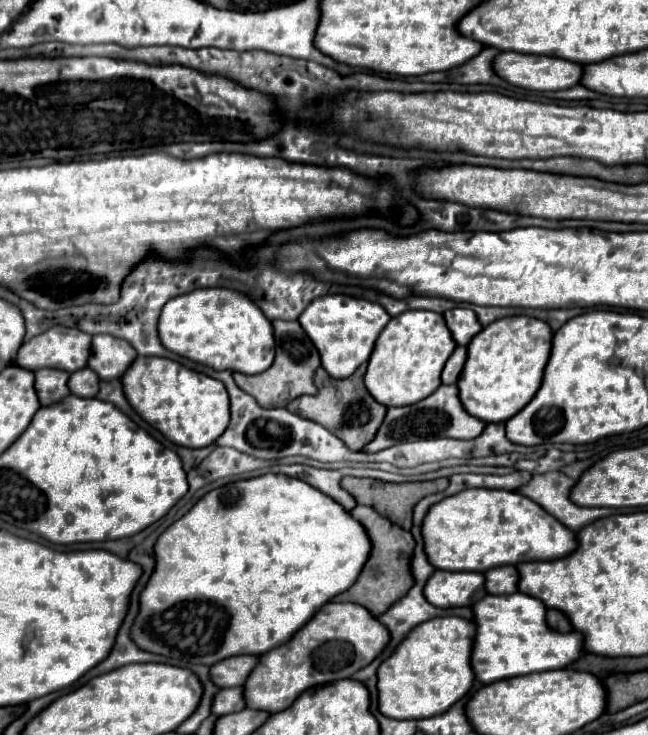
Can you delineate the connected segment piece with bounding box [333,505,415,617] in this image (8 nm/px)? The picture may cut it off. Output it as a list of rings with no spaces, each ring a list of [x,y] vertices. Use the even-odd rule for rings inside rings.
[[[357,505],[351,511],[357,519],[361,519],[361,523],[365,525],[373,549],[371,549],[371,557],[365,563],[357,583],[347,589],[345,593],[337,595],[333,601],[351,601],[351,603],[359,603],[367,609],[373,611],[373,615],[383,615],[395,601],[399,601],[401,597],[407,595],[407,591],[415,585],[413,573],[411,573],[411,559],[413,559],[413,549],[415,549],[415,539],[409,531],[397,527],[393,521],[377,515],[377,511],[373,511],[373,507],[365,507],[365,505]]]

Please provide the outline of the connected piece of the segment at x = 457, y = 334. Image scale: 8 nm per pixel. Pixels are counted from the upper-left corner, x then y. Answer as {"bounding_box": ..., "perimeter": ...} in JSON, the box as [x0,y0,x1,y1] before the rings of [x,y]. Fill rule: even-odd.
{"bounding_box":[443,307,481,345],"perimeter":[[[467,307],[449,309],[443,313],[443,317],[445,317],[445,323],[447,323],[455,343],[459,343],[459,345],[467,345],[473,339],[473,335],[477,335],[481,331],[477,315]]]}

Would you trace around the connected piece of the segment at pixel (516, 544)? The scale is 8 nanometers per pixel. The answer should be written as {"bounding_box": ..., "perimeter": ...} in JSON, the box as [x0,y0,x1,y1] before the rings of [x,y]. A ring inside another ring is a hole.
{"bounding_box":[423,489,577,573],"perimeter":[[[465,489],[435,503],[423,519],[423,539],[429,563],[445,571],[485,573],[499,565],[555,561],[577,549],[573,531],[525,495],[503,489]]]}

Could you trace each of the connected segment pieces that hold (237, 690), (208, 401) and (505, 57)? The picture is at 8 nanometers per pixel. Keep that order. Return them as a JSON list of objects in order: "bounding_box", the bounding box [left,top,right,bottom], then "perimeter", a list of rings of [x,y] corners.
[{"bounding_box":[213,687,245,715],"perimeter":[[[233,687],[233,689],[221,689],[217,695],[215,695],[215,701],[213,701],[213,713],[215,715],[227,715],[227,713],[233,713],[233,711],[241,711],[245,709],[245,695],[243,695],[243,687]]]},{"bounding_box":[121,357,229,449],"perimeter":[[[137,357],[121,377],[129,405],[151,427],[159,429],[175,445],[199,449],[211,445],[229,425],[229,395],[225,385],[203,373],[179,367],[165,357]]]},{"bounding_box":[495,51,583,91],"perimeter":[[[515,51],[497,55],[495,71],[499,77],[509,81],[511,85],[517,85],[523,89],[533,89],[533,91],[569,89],[569,87],[575,87],[577,83],[581,83],[581,75],[583,75],[583,67],[579,63],[569,63],[567,59],[557,59],[557,57],[547,57],[547,55],[525,55],[525,53],[515,53]]]}]

